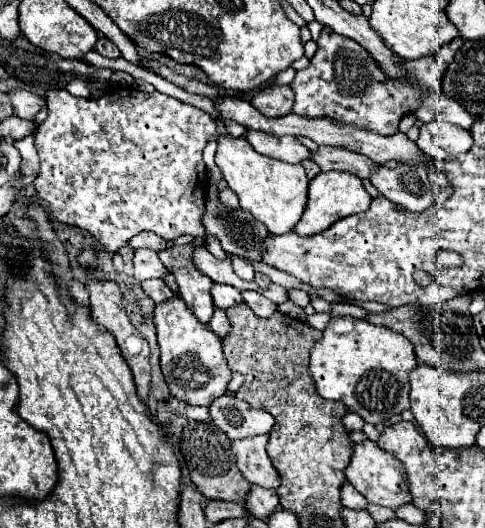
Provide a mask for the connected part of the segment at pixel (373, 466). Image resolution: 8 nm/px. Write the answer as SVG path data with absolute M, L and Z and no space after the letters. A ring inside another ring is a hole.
M369 439L355 445L351 463L345 469L345 477L369 503L377 503L389 509L399 509L411 503L411 493L409 493L409 485L407 485L407 477L401 461L395 459L395 455L385 453L381 447L377 447L377 443Z

